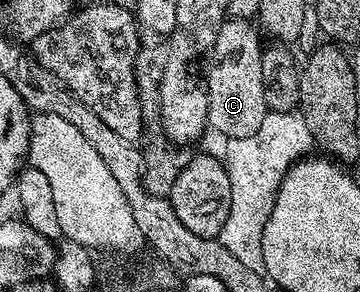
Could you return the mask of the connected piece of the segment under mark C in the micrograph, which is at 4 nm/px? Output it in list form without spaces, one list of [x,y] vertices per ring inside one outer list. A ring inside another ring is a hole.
[[[235,18],[225,19],[224,25],[218,30],[214,38],[214,46],[211,52],[207,53],[208,73],[203,73],[202,79],[208,90],[208,128],[211,131],[221,132],[228,140],[241,140],[258,126],[262,126],[262,118],[270,110],[266,106],[266,94],[262,82],[262,43],[260,44],[262,32],[252,20],[237,20]]]

